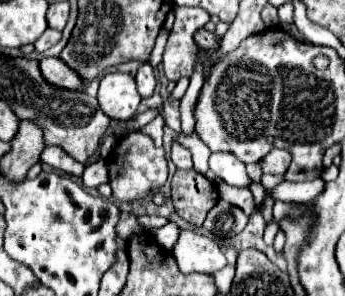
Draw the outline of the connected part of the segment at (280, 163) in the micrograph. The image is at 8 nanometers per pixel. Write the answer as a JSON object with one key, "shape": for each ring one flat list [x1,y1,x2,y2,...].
{"shape":[[273,148,271,154,267,154,261,160,263,172,269,172,269,174,281,174,289,168,289,164,291,164,291,154,287,150,277,150,277,148]]}

